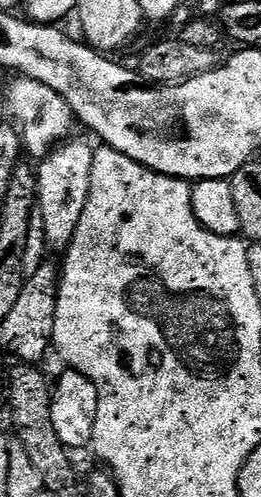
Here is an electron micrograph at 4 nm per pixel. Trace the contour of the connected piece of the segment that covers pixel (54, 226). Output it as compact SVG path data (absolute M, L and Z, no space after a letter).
M67 139L54 146L36 165L38 178L38 195L36 209L42 218L40 224L46 244L52 250L65 251L70 248L70 240L74 237L76 227L80 223L80 215L84 215L84 207L90 194L90 176L94 162L93 144L86 141Z

